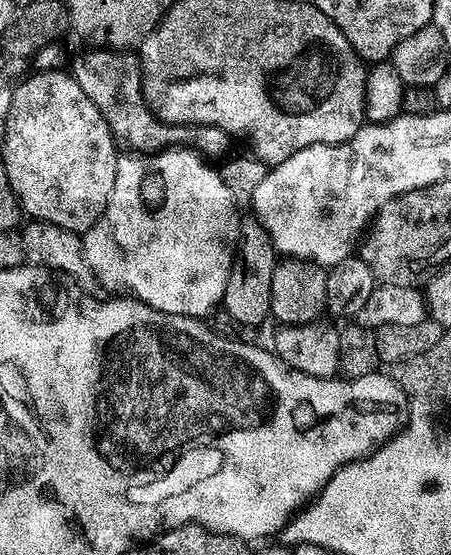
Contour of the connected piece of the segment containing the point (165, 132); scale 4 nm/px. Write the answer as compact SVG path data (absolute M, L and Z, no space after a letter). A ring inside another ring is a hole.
M90 47L87 50L87 53L80 54L75 61L73 58L72 67L74 63L74 69L72 68L72 75L76 79L76 83L80 83L84 95L88 95L88 99L92 99L92 103L96 103L100 115L104 115L104 119L114 136L114 144L118 146L119 150L139 155L149 155L158 153L162 149L181 147L194 149L207 159L215 159L214 157L222 159L230 153L228 151L230 141L232 142L231 134L225 133L220 127L212 127L211 125L169 125L159 119L155 113L150 112L145 99L142 97L142 72L138 64L138 58L133 52L115 51L101 47Z

